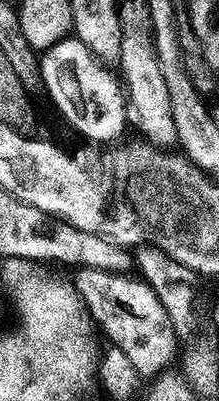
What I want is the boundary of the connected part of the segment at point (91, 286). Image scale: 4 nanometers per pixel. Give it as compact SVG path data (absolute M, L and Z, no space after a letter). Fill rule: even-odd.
M79 269L77 288L83 299L83 308L96 326L103 328L110 344L125 353L138 376L154 379L167 369L177 357L175 333L177 327L169 319L161 299L141 279L129 281L125 275L101 272L99 269Z

